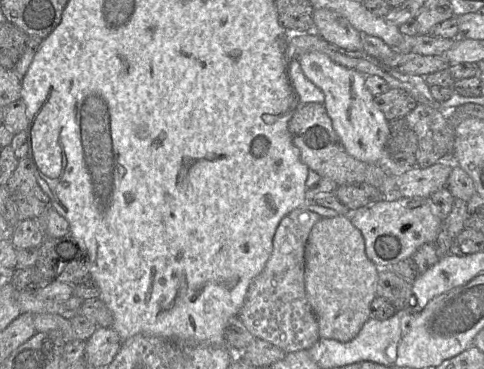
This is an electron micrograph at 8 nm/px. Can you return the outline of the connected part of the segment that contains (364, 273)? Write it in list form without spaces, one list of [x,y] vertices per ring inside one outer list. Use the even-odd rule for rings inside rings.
[[[349,216],[321,218],[314,224],[305,247],[305,290],[318,322],[320,338],[349,342],[357,336],[364,323],[371,317],[371,302],[378,295],[379,270],[380,268],[368,258],[364,237],[352,224]]]

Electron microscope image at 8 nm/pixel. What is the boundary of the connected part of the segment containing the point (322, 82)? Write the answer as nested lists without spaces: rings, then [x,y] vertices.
[[[308,52],[300,56],[302,72],[324,93],[324,106],[341,143],[349,155],[367,163],[385,167],[387,143],[390,137],[389,121],[375,103],[374,96],[365,85],[361,72],[333,62],[321,52]]]

